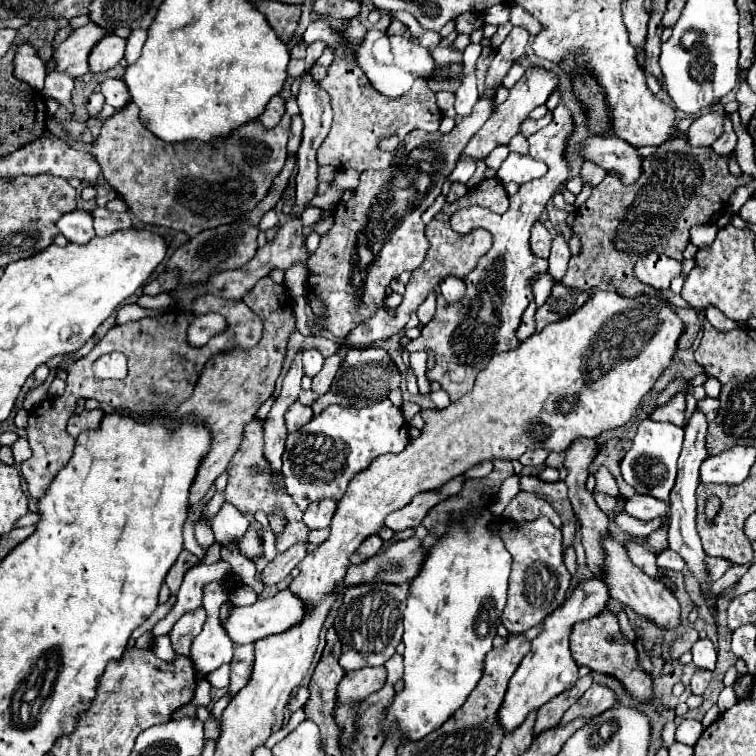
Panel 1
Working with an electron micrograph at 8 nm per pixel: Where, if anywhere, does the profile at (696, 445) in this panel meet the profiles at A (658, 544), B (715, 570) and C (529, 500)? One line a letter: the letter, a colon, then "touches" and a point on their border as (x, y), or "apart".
A: touches (668, 530)
B: touches (707, 569)
C: apart

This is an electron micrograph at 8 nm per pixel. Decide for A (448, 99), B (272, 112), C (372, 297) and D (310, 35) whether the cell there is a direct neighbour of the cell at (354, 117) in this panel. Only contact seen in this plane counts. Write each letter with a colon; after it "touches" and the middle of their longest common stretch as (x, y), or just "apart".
A: touches (438, 105)
B: apart
C: touches (378, 170)
D: touches (337, 40)

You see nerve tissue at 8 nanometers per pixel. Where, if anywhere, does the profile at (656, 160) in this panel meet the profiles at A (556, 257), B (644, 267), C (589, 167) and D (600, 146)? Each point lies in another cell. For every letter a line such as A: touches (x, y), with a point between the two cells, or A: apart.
A: touches (567, 269)
B: touches (643, 257)
C: touches (602, 179)
D: touches (635, 181)

